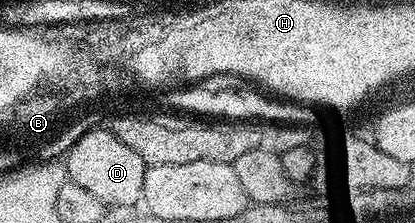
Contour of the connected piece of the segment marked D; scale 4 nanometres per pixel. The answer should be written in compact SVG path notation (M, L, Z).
M94 129L75 141L64 156L63 162L68 182L79 185L91 193L99 202L113 207L129 207L143 196L146 163L135 149L127 149L119 137L115 137L108 129Z

